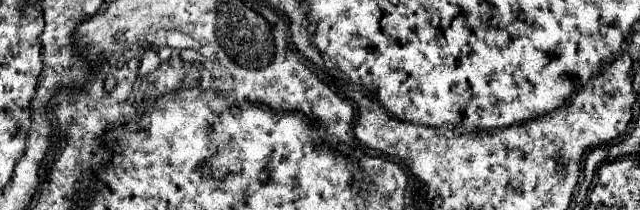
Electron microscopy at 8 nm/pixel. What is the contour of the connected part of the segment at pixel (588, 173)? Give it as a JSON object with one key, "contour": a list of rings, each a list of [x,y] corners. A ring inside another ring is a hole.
{"contour":[[[594,148],[594,150],[590,150],[590,154],[586,156],[586,164],[584,164],[584,184],[582,184],[582,188],[580,188],[582,194],[584,194],[586,188],[590,186],[596,168],[604,162],[604,156],[606,156],[604,150],[606,150],[606,154],[608,154],[608,148]]]}

